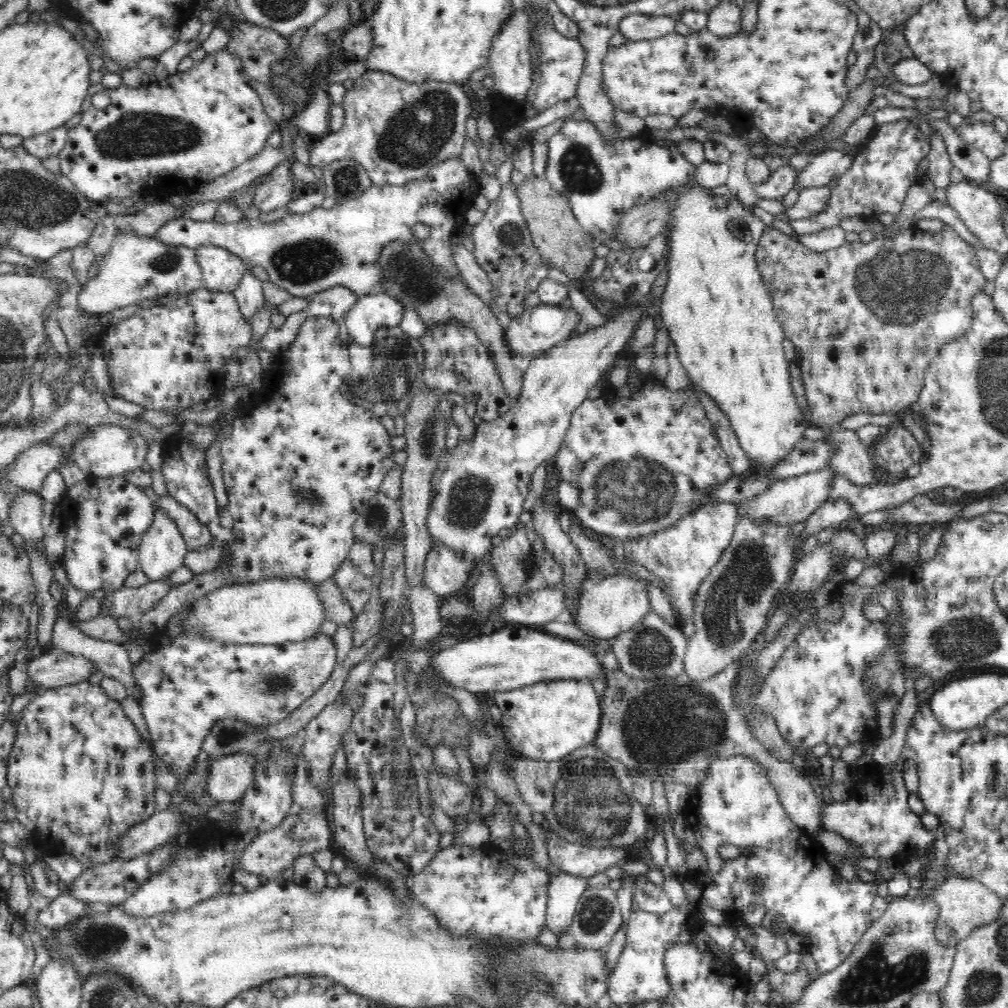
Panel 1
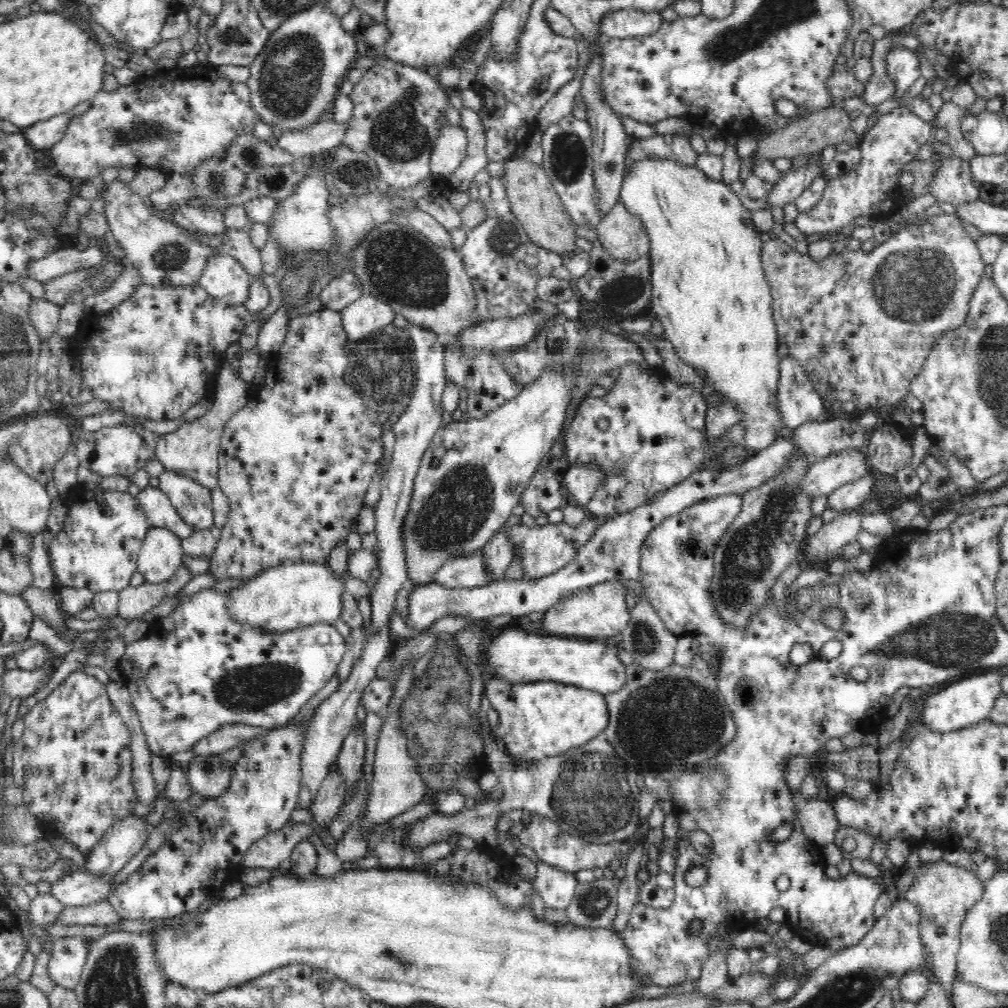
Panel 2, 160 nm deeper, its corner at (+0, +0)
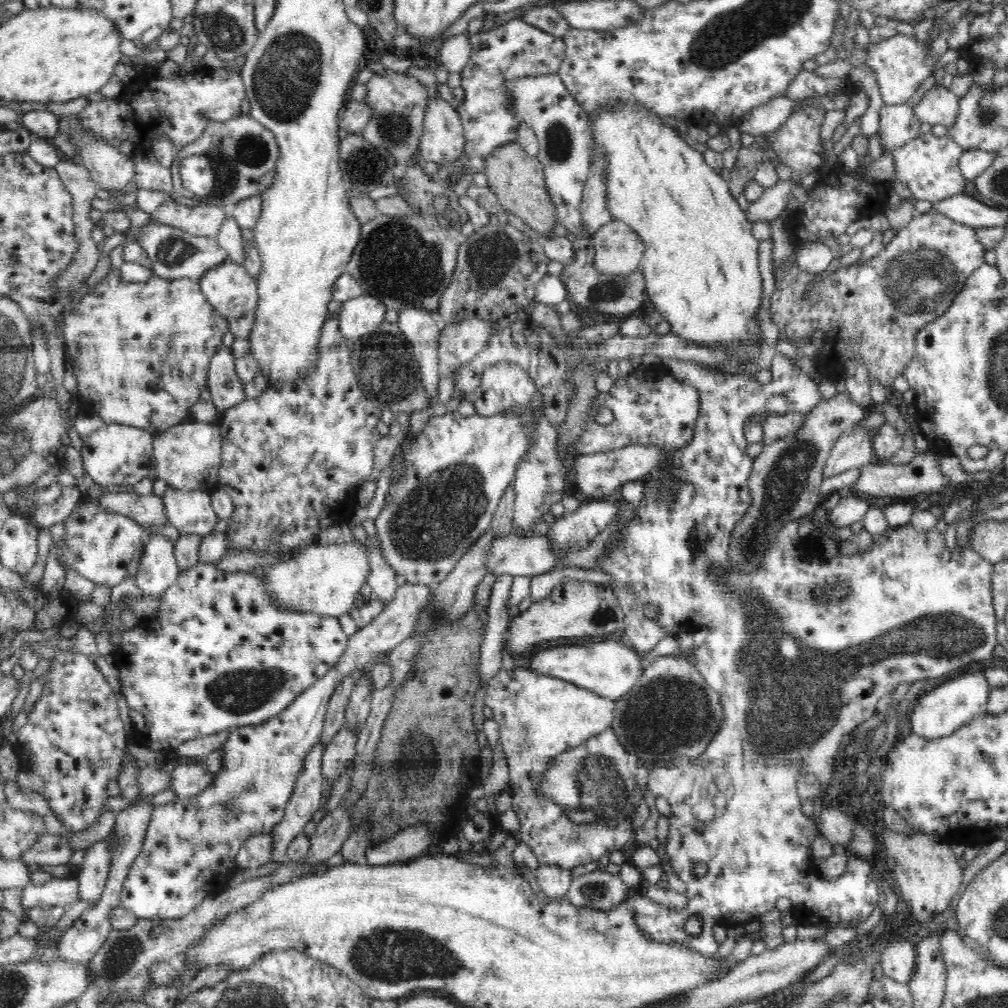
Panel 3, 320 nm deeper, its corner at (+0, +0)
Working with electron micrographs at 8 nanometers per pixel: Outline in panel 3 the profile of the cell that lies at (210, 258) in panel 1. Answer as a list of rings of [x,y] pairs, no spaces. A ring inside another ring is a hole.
[[[230,259],[208,270],[199,285],[206,300],[229,322],[255,310],[259,299],[257,280]]]

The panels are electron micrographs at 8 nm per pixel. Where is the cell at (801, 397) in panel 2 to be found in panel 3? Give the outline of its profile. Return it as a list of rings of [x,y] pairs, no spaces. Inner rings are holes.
[[[776,352],[773,356],[773,365],[771,368],[772,380],[766,384],[760,384],[752,375],[746,374],[726,374],[722,371],[714,371],[706,365],[700,365],[692,360],[680,360],[674,357],[666,357],[661,360],[669,368],[670,377],[673,380],[684,381],[699,392],[699,415],[694,425],[694,436],[683,449],[678,451],[678,454],[672,458],[672,464],[668,470],[657,472],[653,477],[648,476],[648,482],[644,483],[644,498],[640,500],[638,508],[633,514],[634,520],[626,524],[620,542],[616,542],[615,547],[607,552],[605,557],[597,558],[597,566],[599,571],[604,574],[609,574],[611,578],[611,589],[613,594],[618,598],[620,607],[624,612],[624,634],[626,638],[630,638],[629,644],[639,653],[650,652],[661,638],[666,634],[677,636],[680,632],[696,632],[703,626],[711,626],[711,631],[707,639],[701,646],[693,647],[693,655],[695,666],[706,684],[720,695],[722,705],[723,719],[721,728],[713,736],[708,748],[704,750],[700,756],[689,761],[684,757],[678,757],[671,762],[671,765],[654,765],[648,769],[647,787],[656,798],[666,798],[671,804],[671,813],[668,817],[670,821],[669,834],[667,838],[666,854],[674,870],[674,874],[678,876],[687,886],[688,904],[682,910],[672,910],[662,904],[658,904],[650,900],[649,896],[644,893],[638,893],[634,898],[632,909],[636,916],[638,927],[653,942],[664,942],[665,944],[682,944],[695,952],[700,952],[703,956],[714,956],[718,952],[721,944],[717,942],[713,934],[713,928],[716,925],[724,927],[732,927],[739,923],[748,923],[757,919],[759,915],[776,908],[778,898],[789,898],[791,900],[792,915],[796,917],[796,926],[819,926],[823,927],[837,922],[848,922],[850,920],[865,921],[872,910],[878,904],[878,896],[880,890],[878,886],[872,882],[870,874],[872,868],[870,864],[864,862],[864,858],[856,860],[856,856],[850,856],[846,865],[846,872],[838,878],[830,879],[828,882],[822,880],[822,876],[813,872],[811,864],[811,846],[814,842],[816,834],[816,825],[812,817],[807,817],[802,813],[802,802],[796,784],[802,777],[804,772],[812,772],[812,770],[822,770],[822,778],[820,779],[822,787],[831,784],[833,774],[832,768],[822,768],[822,766],[834,766],[830,760],[836,758],[836,754],[840,752],[842,740],[846,734],[851,734],[858,724],[862,724],[865,720],[872,718],[876,710],[878,700],[894,690],[898,684],[902,682],[916,682],[920,679],[940,678],[944,674],[961,674],[960,668],[968,666],[968,664],[982,663],[988,660],[994,652],[994,646],[997,644],[996,636],[996,615],[994,611],[994,598],[991,589],[991,580],[993,577],[993,566],[990,561],[982,558],[977,552],[974,552],[970,547],[970,536],[972,530],[978,526],[974,524],[969,530],[968,543],[961,549],[956,546],[952,551],[945,547],[944,534],[942,535],[937,529],[931,532],[918,531],[909,523],[898,526],[898,528],[890,527],[884,534],[876,534],[873,536],[874,544],[863,553],[845,555],[838,550],[833,558],[825,558],[820,554],[820,550],[814,546],[813,548],[805,547],[798,535],[798,528],[801,525],[799,522],[786,522],[784,530],[780,530],[774,540],[767,545],[765,557],[762,559],[761,565],[749,573],[742,573],[730,563],[728,557],[728,546],[731,544],[731,537],[734,528],[745,518],[746,513],[752,505],[752,496],[749,488],[749,479],[753,470],[753,460],[750,456],[748,443],[744,437],[742,427],[748,422],[750,416],[760,415],[763,412],[776,413],[783,415],[787,412],[800,412],[806,414],[811,408],[814,408],[820,401],[822,393],[818,389],[818,384],[814,383],[806,373],[798,366],[797,361],[794,361],[783,353]],[[670,487],[670,498],[663,500],[659,496],[661,489]],[[844,582],[847,586],[848,595],[842,600],[828,600],[828,602],[818,602],[816,598],[816,588],[818,590],[830,590],[832,584],[840,584]],[[644,606],[656,606],[660,609],[659,618],[657,621],[648,619],[644,614]],[[696,864],[706,864],[708,870],[704,877],[698,877],[694,873]],[[691,916],[699,916],[702,919],[702,932],[698,936],[690,936],[686,934],[686,919]]]

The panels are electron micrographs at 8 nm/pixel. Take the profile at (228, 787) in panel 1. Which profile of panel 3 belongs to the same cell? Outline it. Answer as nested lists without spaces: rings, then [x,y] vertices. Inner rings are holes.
[[[204,758],[195,764],[178,762],[171,774],[171,783],[169,788],[174,790],[176,798],[183,799],[194,795],[199,795],[211,782],[214,774],[206,771]]]

